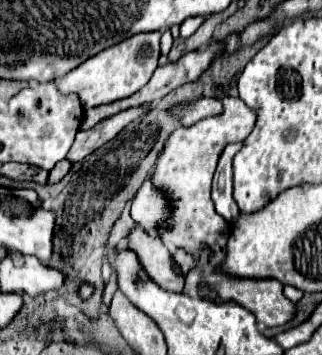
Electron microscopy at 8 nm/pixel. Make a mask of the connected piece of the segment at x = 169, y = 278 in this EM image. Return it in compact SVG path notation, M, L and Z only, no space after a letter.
M136 227L130 233L128 247L140 255L140 261L152 281L160 283L160 287L168 291L184 291L184 275L176 271L172 253L164 247L164 243L160 243L158 235Z

